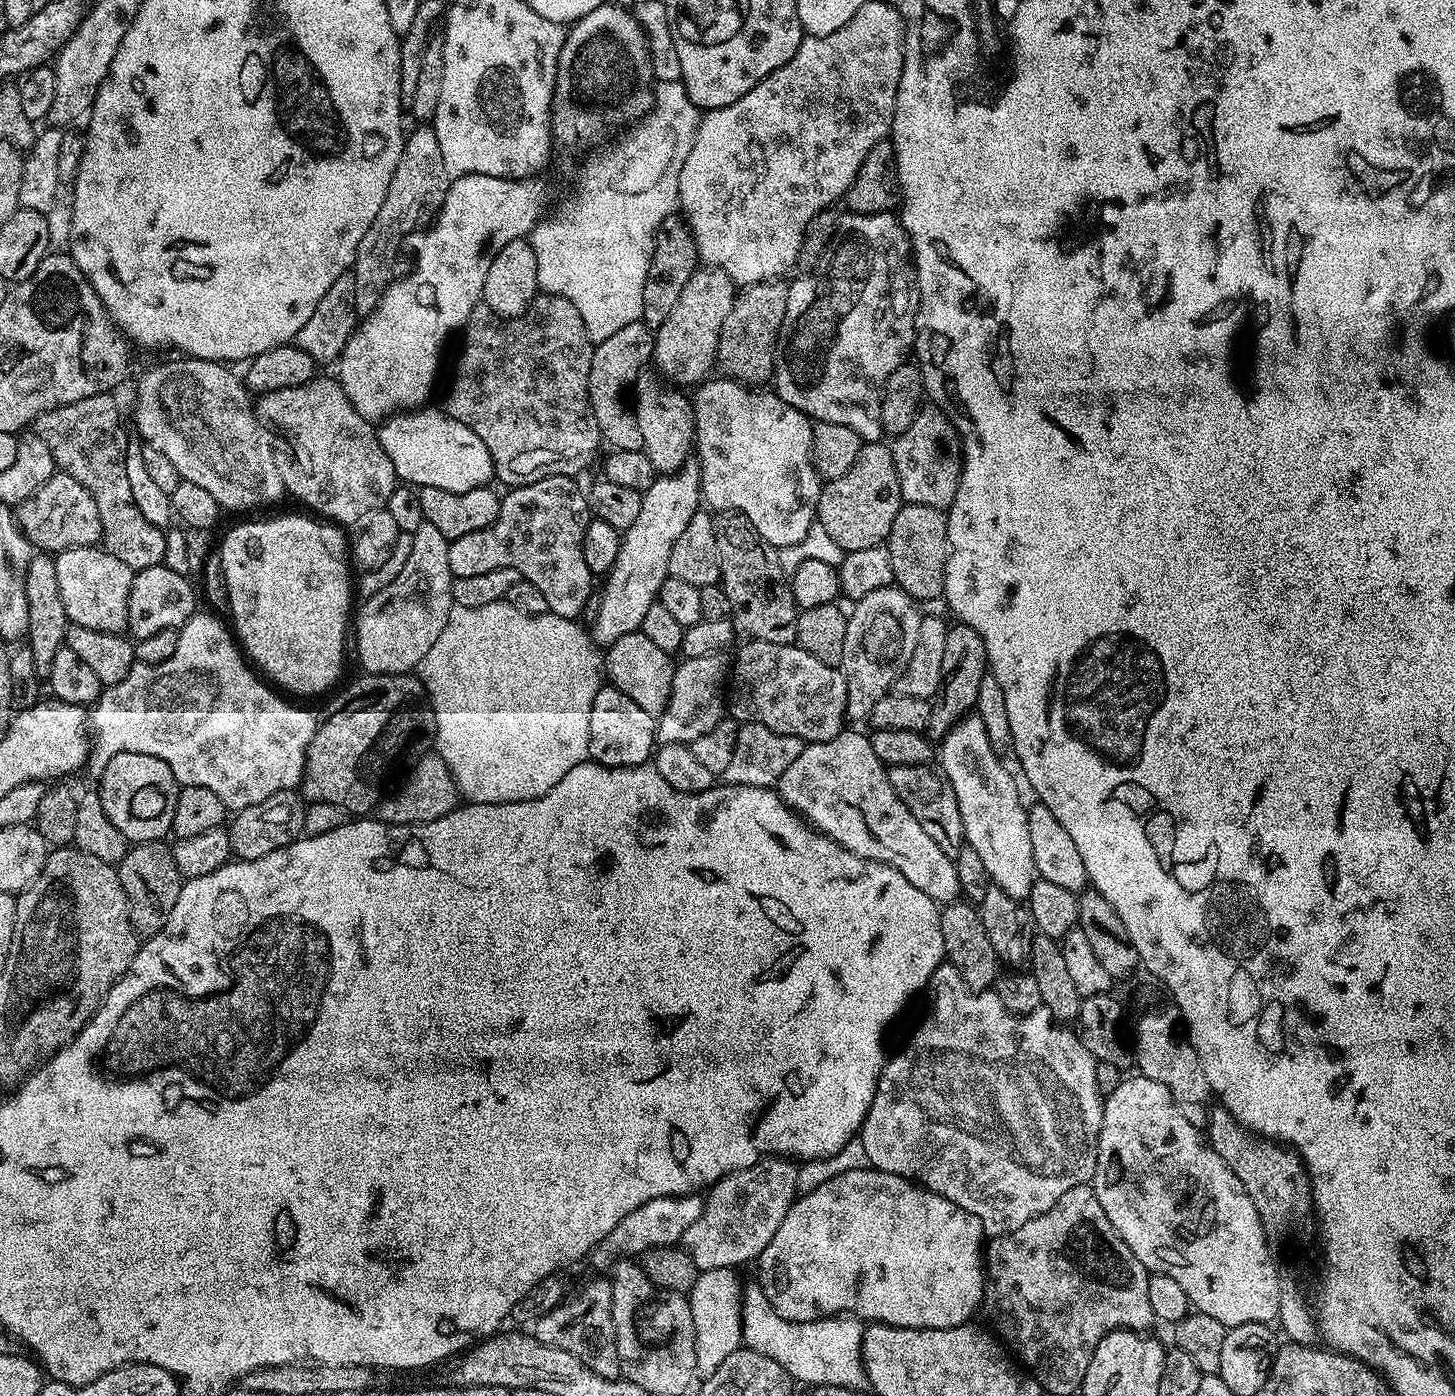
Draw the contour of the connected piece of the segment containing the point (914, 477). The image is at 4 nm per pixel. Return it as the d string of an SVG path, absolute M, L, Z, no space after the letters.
M935 406L921 407L914 422L910 422L910 430L895 437L890 447L900 483L901 501L905 504L948 509L954 502L954 494L958 494L958 482L964 469L960 431L954 422L950 422L948 415Z

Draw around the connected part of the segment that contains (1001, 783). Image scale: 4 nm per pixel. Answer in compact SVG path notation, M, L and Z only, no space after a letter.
M969 714L960 719L955 726L944 735L938 744L939 771L954 786L954 798L958 798L958 814L962 814L962 826L967 847L978 850L978 858L982 858L982 866L986 866L989 881L1005 891L1010 898L1027 901L1034 882L1038 879L1034 866L1034 852L1030 850L1030 826L1028 825L1028 808L1020 801L1020 792L1016 789L1016 780L1004 769L1001 757L990 746L986 738L982 718Z

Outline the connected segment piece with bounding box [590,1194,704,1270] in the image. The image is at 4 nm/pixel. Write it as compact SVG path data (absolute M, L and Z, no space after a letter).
M699 1195L667 1196L666 1198L654 1198L638 1210L626 1214L602 1242L598 1242L590 1253L590 1261L596 1268L611 1269L616 1261L621 1258L640 1258L651 1248L671 1248L679 1245L684 1239L686 1230L702 1215L704 1201Z

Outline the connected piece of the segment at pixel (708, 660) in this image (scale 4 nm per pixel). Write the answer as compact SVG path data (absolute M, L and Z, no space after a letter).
M721 653L692 659L685 657L683 663L675 667L666 710L657 719L656 737L660 744L690 746L698 738L714 730L714 726L725 717L728 681L728 660L725 658Z

